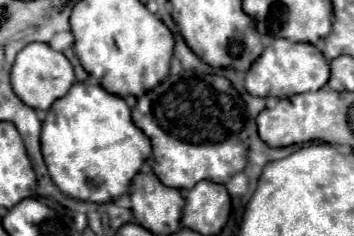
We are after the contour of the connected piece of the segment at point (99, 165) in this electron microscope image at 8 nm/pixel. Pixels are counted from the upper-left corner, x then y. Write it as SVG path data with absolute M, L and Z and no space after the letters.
M74 83L64 97L54 101L42 123L42 155L48 173L64 195L80 201L108 203L124 195L150 151L148 137L132 123L124 99L100 85Z

